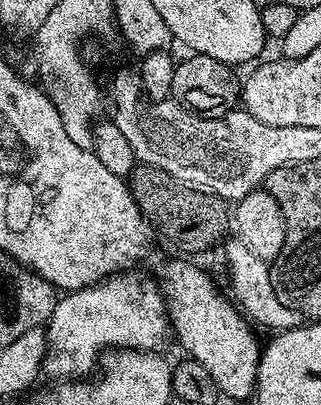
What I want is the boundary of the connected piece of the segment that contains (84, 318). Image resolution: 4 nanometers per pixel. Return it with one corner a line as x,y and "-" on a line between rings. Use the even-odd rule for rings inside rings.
121,272
117,275
113,275
112,277
105,279
103,282
99,284
90,284
86,288
82,288
81,290
74,290
68,293
65,293
63,297
57,301
56,307
54,308
54,312
52,313
52,317
48,319
46,323
46,370
47,373
52,374
60,374
56,376
63,376
68,380
80,380
85,376
84,374
88,374
92,369
97,369
98,359
107,351
109,348
119,348
122,350
142,350
145,352
155,351
156,346
160,346
164,342
164,337
169,337
170,334
170,323
168,321
168,312
166,309
166,303
164,301
164,295
162,293
161,287
159,285
156,286
151,282
148,278
143,278
142,275
136,274
137,272

